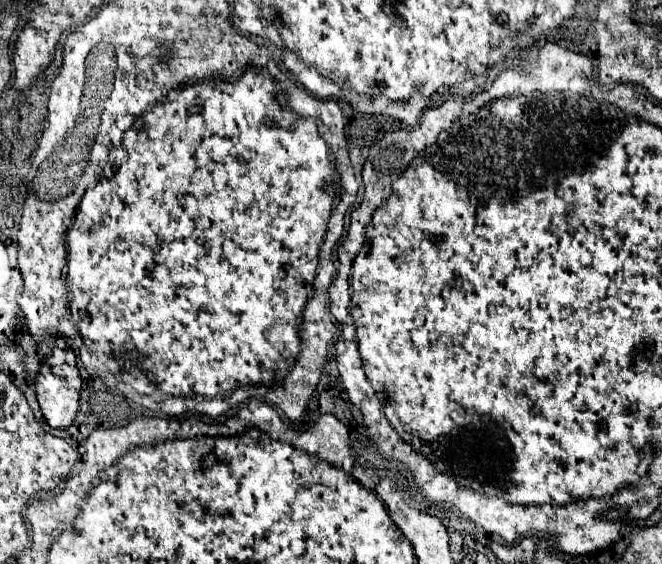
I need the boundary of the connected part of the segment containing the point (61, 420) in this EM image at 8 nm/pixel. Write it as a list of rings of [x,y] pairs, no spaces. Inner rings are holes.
[[[59,337],[55,341],[53,351],[45,357],[45,361],[39,365],[39,373],[35,377],[35,391],[37,391],[37,403],[41,407],[41,413],[45,421],[53,429],[65,429],[75,421],[75,415],[79,411],[79,391],[81,391],[81,375],[75,365],[75,355],[71,347]]]

